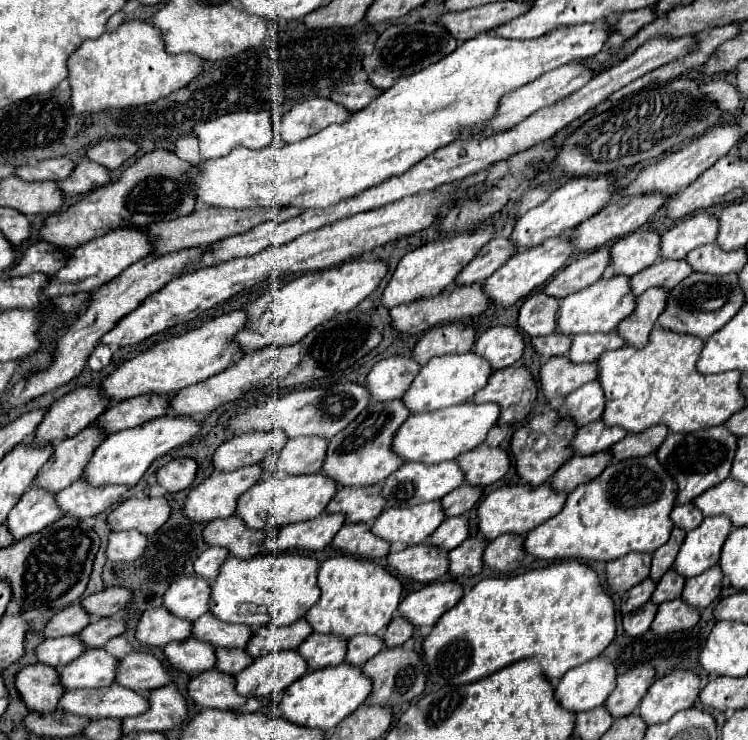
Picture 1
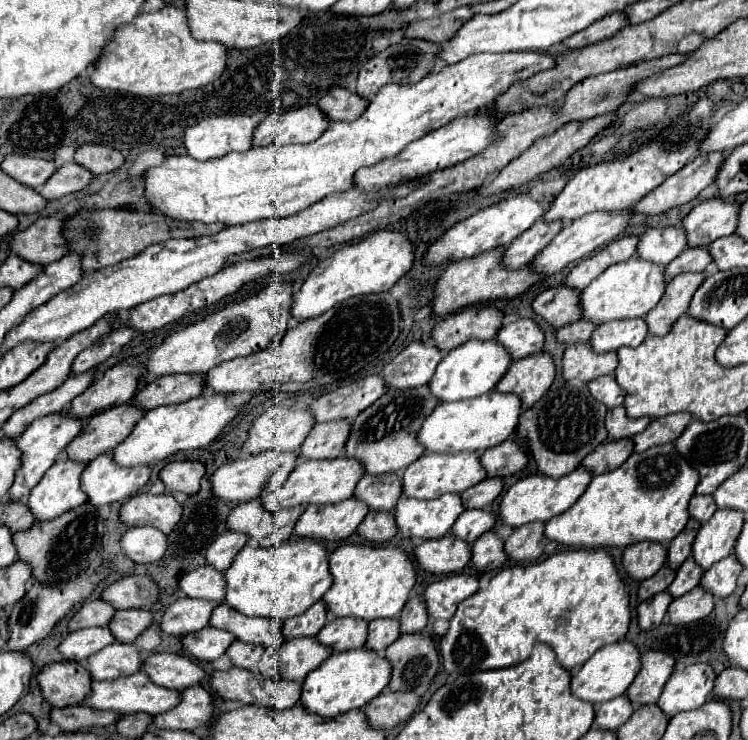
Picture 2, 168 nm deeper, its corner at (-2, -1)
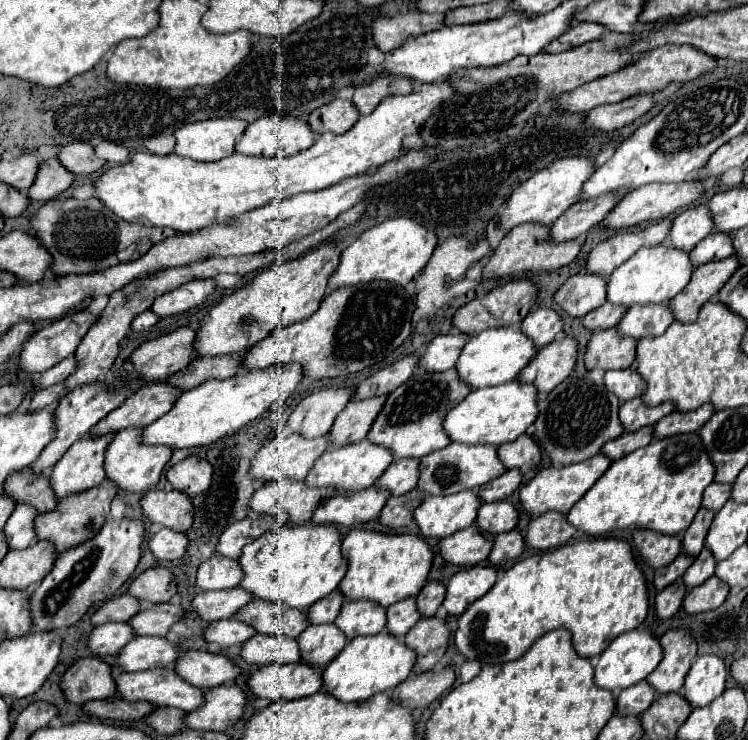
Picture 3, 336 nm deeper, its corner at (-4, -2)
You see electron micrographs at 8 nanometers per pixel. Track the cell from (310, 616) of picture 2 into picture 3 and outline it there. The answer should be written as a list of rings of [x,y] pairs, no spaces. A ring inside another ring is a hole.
[[[332,591],[332,595],[326,595],[324,599],[320,599],[320,603],[314,603],[308,609],[308,623],[310,625],[332,623],[340,613],[342,603],[344,603],[344,597],[340,595],[340,591]]]

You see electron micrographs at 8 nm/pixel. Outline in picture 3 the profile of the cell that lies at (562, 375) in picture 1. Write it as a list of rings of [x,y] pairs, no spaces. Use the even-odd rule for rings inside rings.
[[[616,329],[596,331],[586,345],[586,369],[630,369],[636,359],[636,339],[616,339]]]

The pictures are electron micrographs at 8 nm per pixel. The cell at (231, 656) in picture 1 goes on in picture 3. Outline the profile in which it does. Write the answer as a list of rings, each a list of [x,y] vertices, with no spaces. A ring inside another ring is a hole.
[[[254,635],[250,637],[240,651],[240,657],[246,663],[252,665],[286,665],[286,663],[296,663],[298,661],[298,643],[288,639],[288,637],[268,637],[268,635]]]

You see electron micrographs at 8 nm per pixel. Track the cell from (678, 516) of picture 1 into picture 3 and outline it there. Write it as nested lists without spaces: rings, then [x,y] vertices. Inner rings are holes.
[[[712,483],[706,487],[704,491],[704,497],[702,497],[702,507],[710,509],[710,511],[720,511],[724,507],[724,503],[728,501],[730,497],[730,485],[724,487],[720,483]]]

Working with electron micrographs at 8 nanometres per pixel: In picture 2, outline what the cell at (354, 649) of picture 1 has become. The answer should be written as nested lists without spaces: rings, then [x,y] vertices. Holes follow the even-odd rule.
[[[386,618],[386,620],[380,620],[380,622],[370,622],[366,648],[382,654],[398,636],[400,636],[398,618]]]

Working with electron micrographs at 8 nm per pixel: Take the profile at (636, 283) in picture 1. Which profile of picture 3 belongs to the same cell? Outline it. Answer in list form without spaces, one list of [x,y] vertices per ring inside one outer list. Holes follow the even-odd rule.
[[[712,233],[704,237],[692,251],[690,251],[690,261],[694,267],[710,263],[710,261],[720,261],[724,257],[732,255],[732,243],[728,239],[728,233]]]

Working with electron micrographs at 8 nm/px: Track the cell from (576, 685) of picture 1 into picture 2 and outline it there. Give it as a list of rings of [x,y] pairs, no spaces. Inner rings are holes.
[[[620,640],[616,644],[602,646],[580,670],[576,670],[572,678],[572,692],[580,700],[592,704],[606,702],[616,696],[622,696],[628,690],[628,686],[634,682],[638,670],[640,670],[640,650],[630,640]]]

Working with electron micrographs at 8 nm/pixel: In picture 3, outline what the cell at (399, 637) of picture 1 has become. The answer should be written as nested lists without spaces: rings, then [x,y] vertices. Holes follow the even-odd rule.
[[[430,581],[416,597],[416,607],[420,617],[434,617],[436,609],[444,599],[444,593],[446,593],[444,585],[440,585],[438,581]]]

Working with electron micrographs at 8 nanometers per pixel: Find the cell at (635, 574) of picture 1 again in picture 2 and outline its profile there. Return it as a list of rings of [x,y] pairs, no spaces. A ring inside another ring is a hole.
[[[636,542],[624,548],[622,564],[628,576],[642,582],[666,564],[666,546],[658,542]]]

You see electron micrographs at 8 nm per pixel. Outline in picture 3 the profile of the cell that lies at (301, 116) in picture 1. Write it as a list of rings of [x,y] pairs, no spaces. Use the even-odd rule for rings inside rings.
[[[292,115],[284,117],[260,117],[244,131],[244,137],[238,143],[238,153],[244,155],[294,155],[302,149],[308,149],[314,143],[316,135],[312,127]]]

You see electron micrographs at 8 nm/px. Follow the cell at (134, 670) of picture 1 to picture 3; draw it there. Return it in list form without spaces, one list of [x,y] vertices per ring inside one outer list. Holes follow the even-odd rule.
[[[186,651],[174,661],[174,671],[200,689],[218,687],[240,675],[240,669],[230,659],[208,651]]]

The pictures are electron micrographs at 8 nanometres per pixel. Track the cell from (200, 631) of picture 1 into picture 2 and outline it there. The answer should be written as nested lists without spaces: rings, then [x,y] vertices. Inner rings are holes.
[[[220,604],[212,618],[210,626],[228,630],[236,634],[238,640],[248,644],[260,644],[260,646],[282,646],[282,624],[276,624],[268,618],[250,618],[244,614],[238,614],[238,610],[230,610],[226,604]]]

